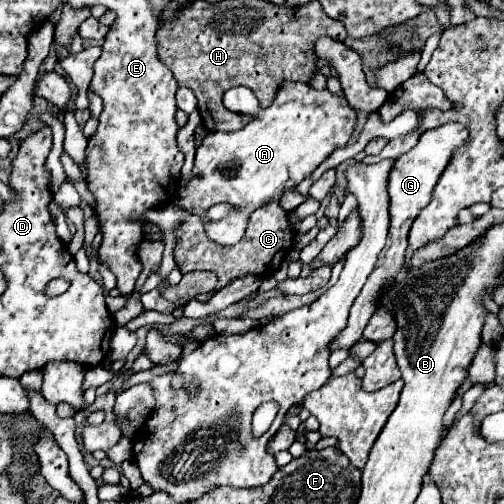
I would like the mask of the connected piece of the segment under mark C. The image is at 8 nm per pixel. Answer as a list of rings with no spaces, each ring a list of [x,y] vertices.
[[[267,202],[265,206],[257,208],[251,214],[249,226],[245,236],[235,244],[235,246],[219,246],[211,240],[207,240],[205,232],[203,232],[203,222],[197,216],[187,216],[183,218],[177,226],[175,226],[175,262],[179,266],[179,270],[191,272],[191,270],[211,270],[217,274],[219,282],[215,286],[213,292],[207,294],[197,294],[199,302],[209,302],[213,298],[213,294],[221,288],[225,288],[229,282],[253,274],[259,278],[271,276],[283,262],[283,258],[287,256],[287,252],[293,248],[293,240],[295,240],[295,230],[287,218],[287,212],[279,206],[279,202]]]

